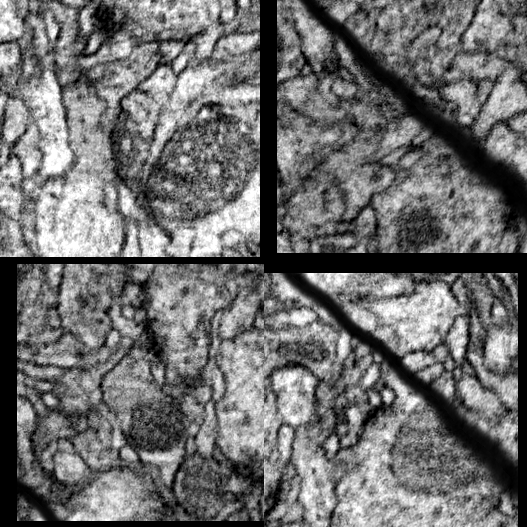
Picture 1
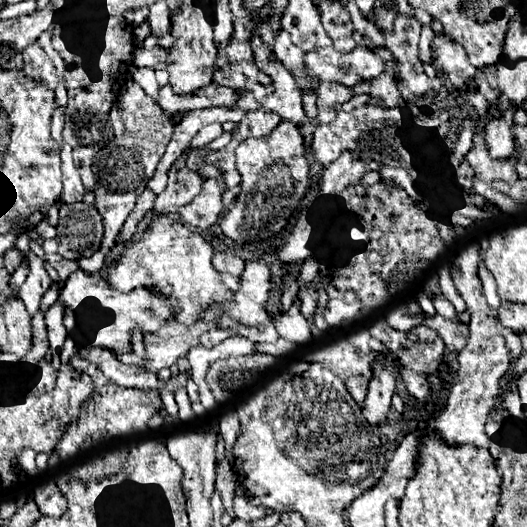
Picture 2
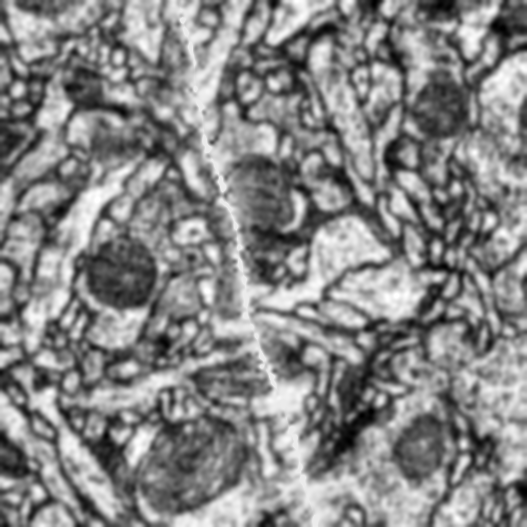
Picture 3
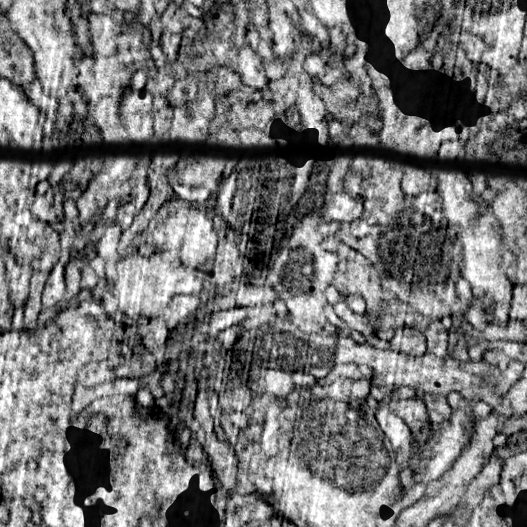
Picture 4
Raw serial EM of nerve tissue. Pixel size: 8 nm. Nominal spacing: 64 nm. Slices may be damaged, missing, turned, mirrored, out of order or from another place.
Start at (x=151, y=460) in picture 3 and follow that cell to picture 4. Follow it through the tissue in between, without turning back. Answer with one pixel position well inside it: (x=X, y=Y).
(x=333, y=471)

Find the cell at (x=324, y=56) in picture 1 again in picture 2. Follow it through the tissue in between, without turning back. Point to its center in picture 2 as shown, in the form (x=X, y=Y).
(x=523, y=42)

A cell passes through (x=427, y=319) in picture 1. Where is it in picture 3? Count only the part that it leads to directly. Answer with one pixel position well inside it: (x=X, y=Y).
(x=396, y=293)

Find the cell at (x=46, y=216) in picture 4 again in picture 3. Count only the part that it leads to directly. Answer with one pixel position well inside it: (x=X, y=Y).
(x=490, y=220)

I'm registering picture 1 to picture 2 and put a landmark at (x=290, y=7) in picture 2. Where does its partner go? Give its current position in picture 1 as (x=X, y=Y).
(x=503, y=2)

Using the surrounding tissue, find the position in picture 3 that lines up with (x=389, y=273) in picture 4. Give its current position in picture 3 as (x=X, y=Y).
(x=142, y=299)

